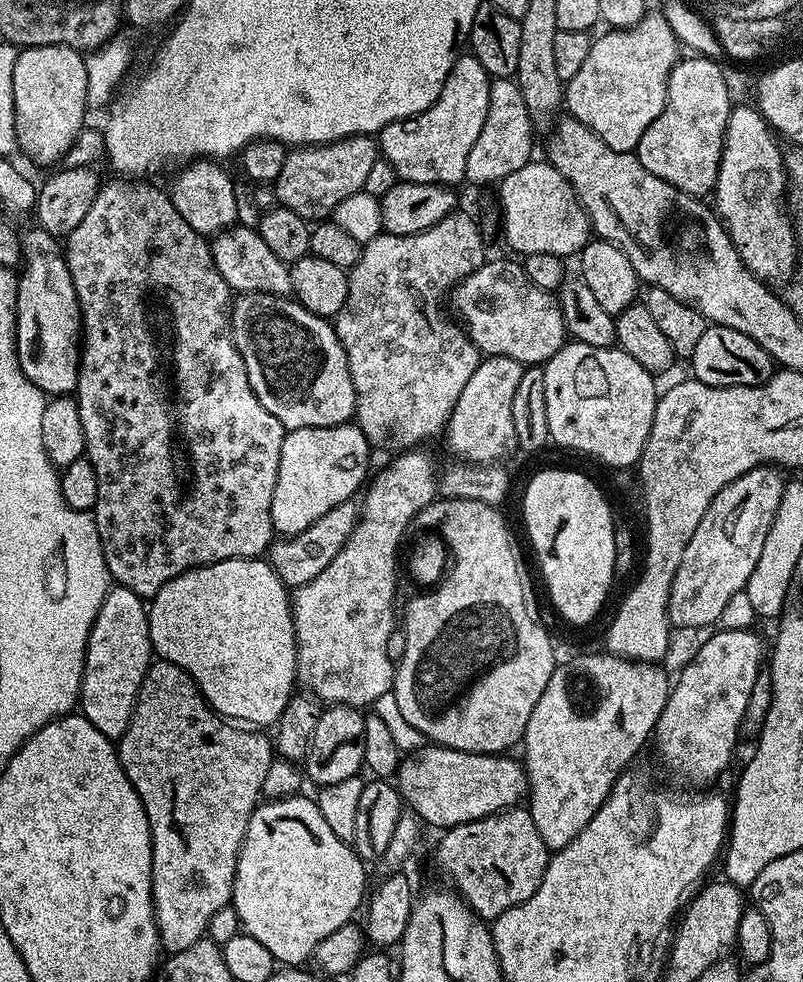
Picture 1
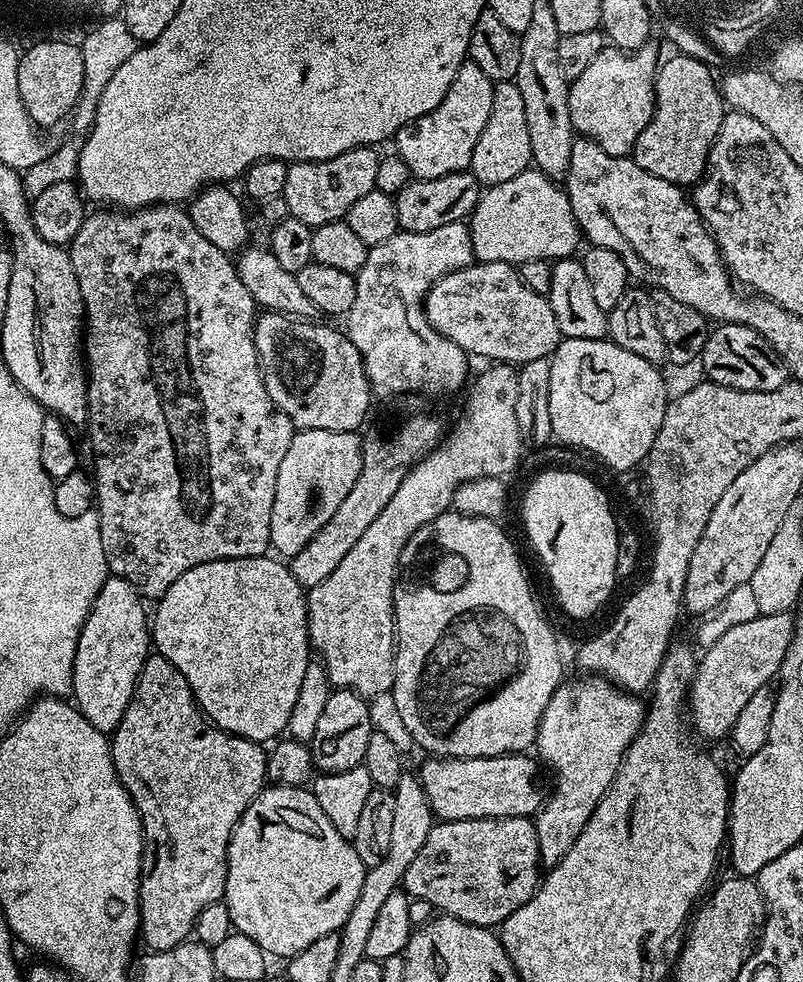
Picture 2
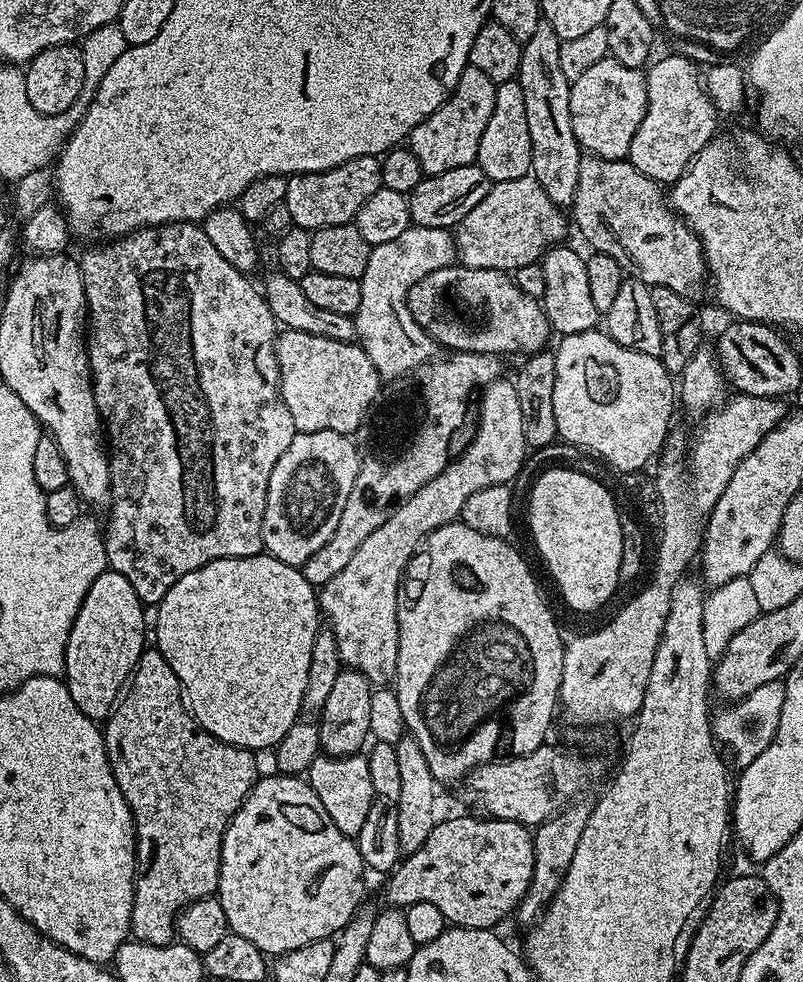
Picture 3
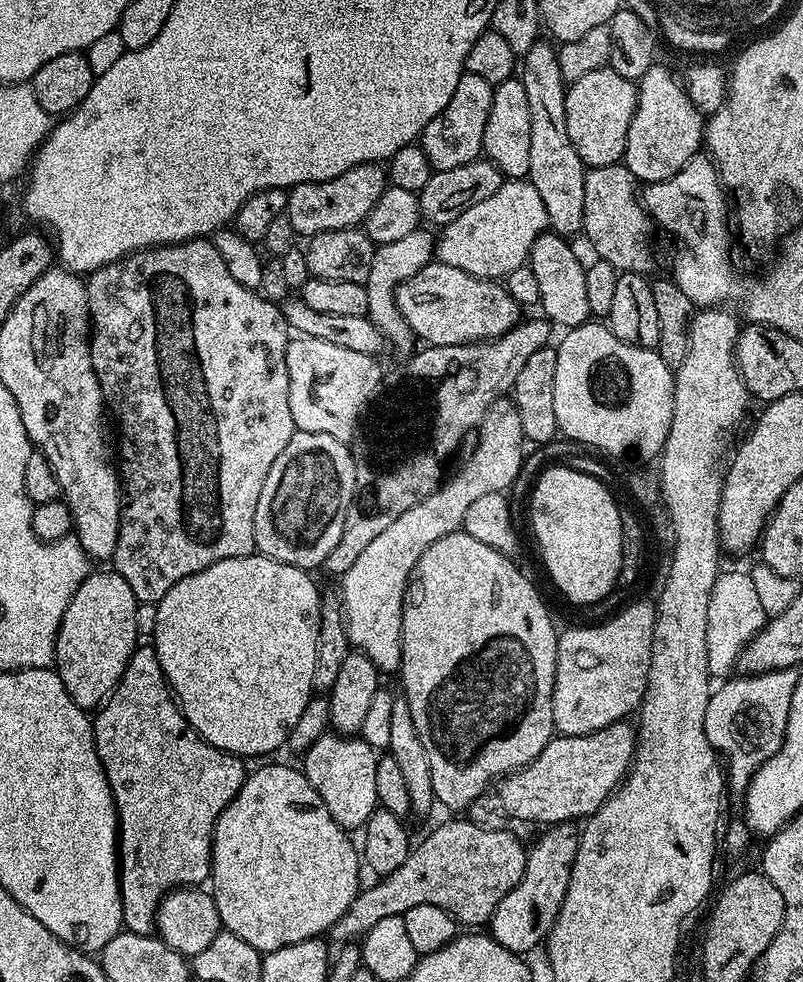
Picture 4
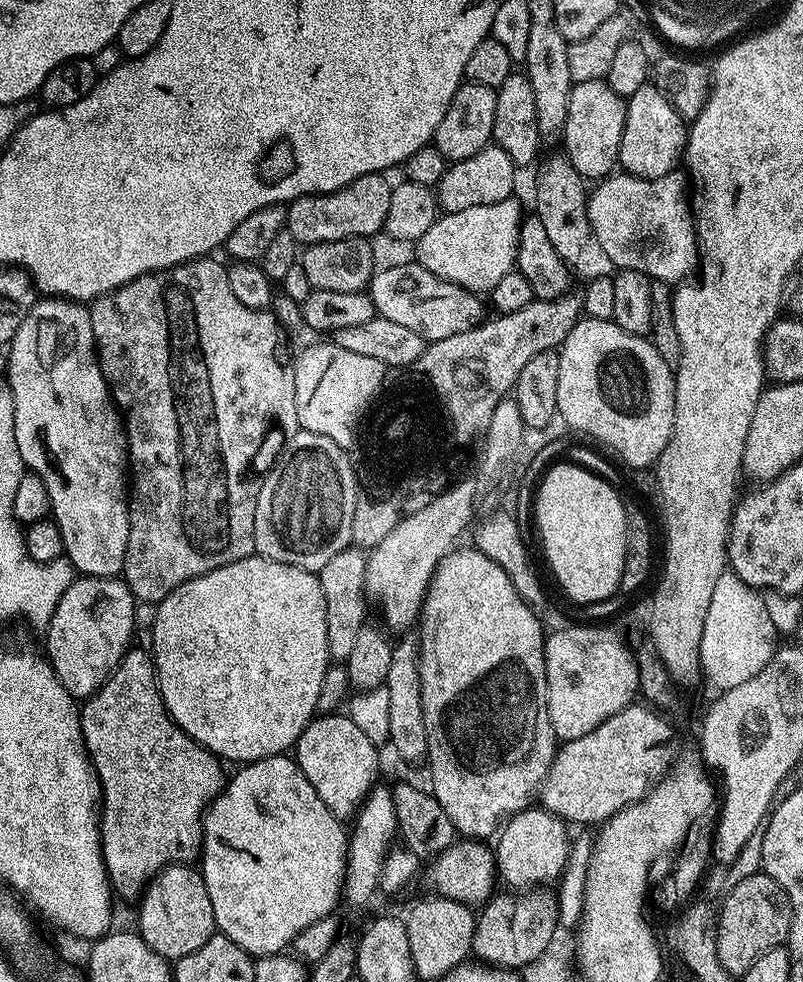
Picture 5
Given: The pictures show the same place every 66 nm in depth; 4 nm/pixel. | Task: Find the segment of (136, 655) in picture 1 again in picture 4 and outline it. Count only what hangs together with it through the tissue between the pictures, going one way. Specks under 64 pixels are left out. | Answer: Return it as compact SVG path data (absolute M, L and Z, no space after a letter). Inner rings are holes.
M115 570L107 571L89 571L82 586L74 590L74 598L70 598L66 606L66 614L56 635L54 671L62 678L62 686L66 686L72 701L85 710L99 709L112 695L138 647L138 601L134 590L130 590L126 578L119 576Z

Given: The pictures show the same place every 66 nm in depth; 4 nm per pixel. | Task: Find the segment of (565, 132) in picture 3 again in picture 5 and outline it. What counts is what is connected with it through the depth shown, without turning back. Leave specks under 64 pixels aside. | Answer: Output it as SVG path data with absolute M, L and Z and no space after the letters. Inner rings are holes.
M557 154L539 161L540 169L536 172L536 208L535 216L542 222L546 235L558 250L561 258L575 262L584 252L584 247L593 239L592 223L588 217L589 189L584 177L574 170L567 156Z

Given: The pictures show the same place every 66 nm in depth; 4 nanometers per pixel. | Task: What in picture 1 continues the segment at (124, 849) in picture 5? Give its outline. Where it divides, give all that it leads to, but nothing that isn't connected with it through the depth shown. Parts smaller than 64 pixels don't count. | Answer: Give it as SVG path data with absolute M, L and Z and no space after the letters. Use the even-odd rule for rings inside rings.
M153 659L148 666L148 673L138 690L136 705L132 711L130 722L126 730L120 735L118 751L120 754L120 765L130 778L130 786L138 794L142 806L146 810L146 818L150 822L150 834L152 835L152 905L156 911L156 929L160 935L160 947L165 953L171 954L187 950L194 946L194 942L205 939L210 918L222 910L222 906L232 903L232 891L234 890L234 874L238 866L238 854L242 846L242 838L246 834L246 826L250 822L250 814L261 803L262 781L266 778L266 770L270 770L274 759L274 744L271 739L264 737L265 733L253 730L248 726L241 726L225 717L220 716L204 700L200 693L200 687L178 666L174 666L168 660Z

